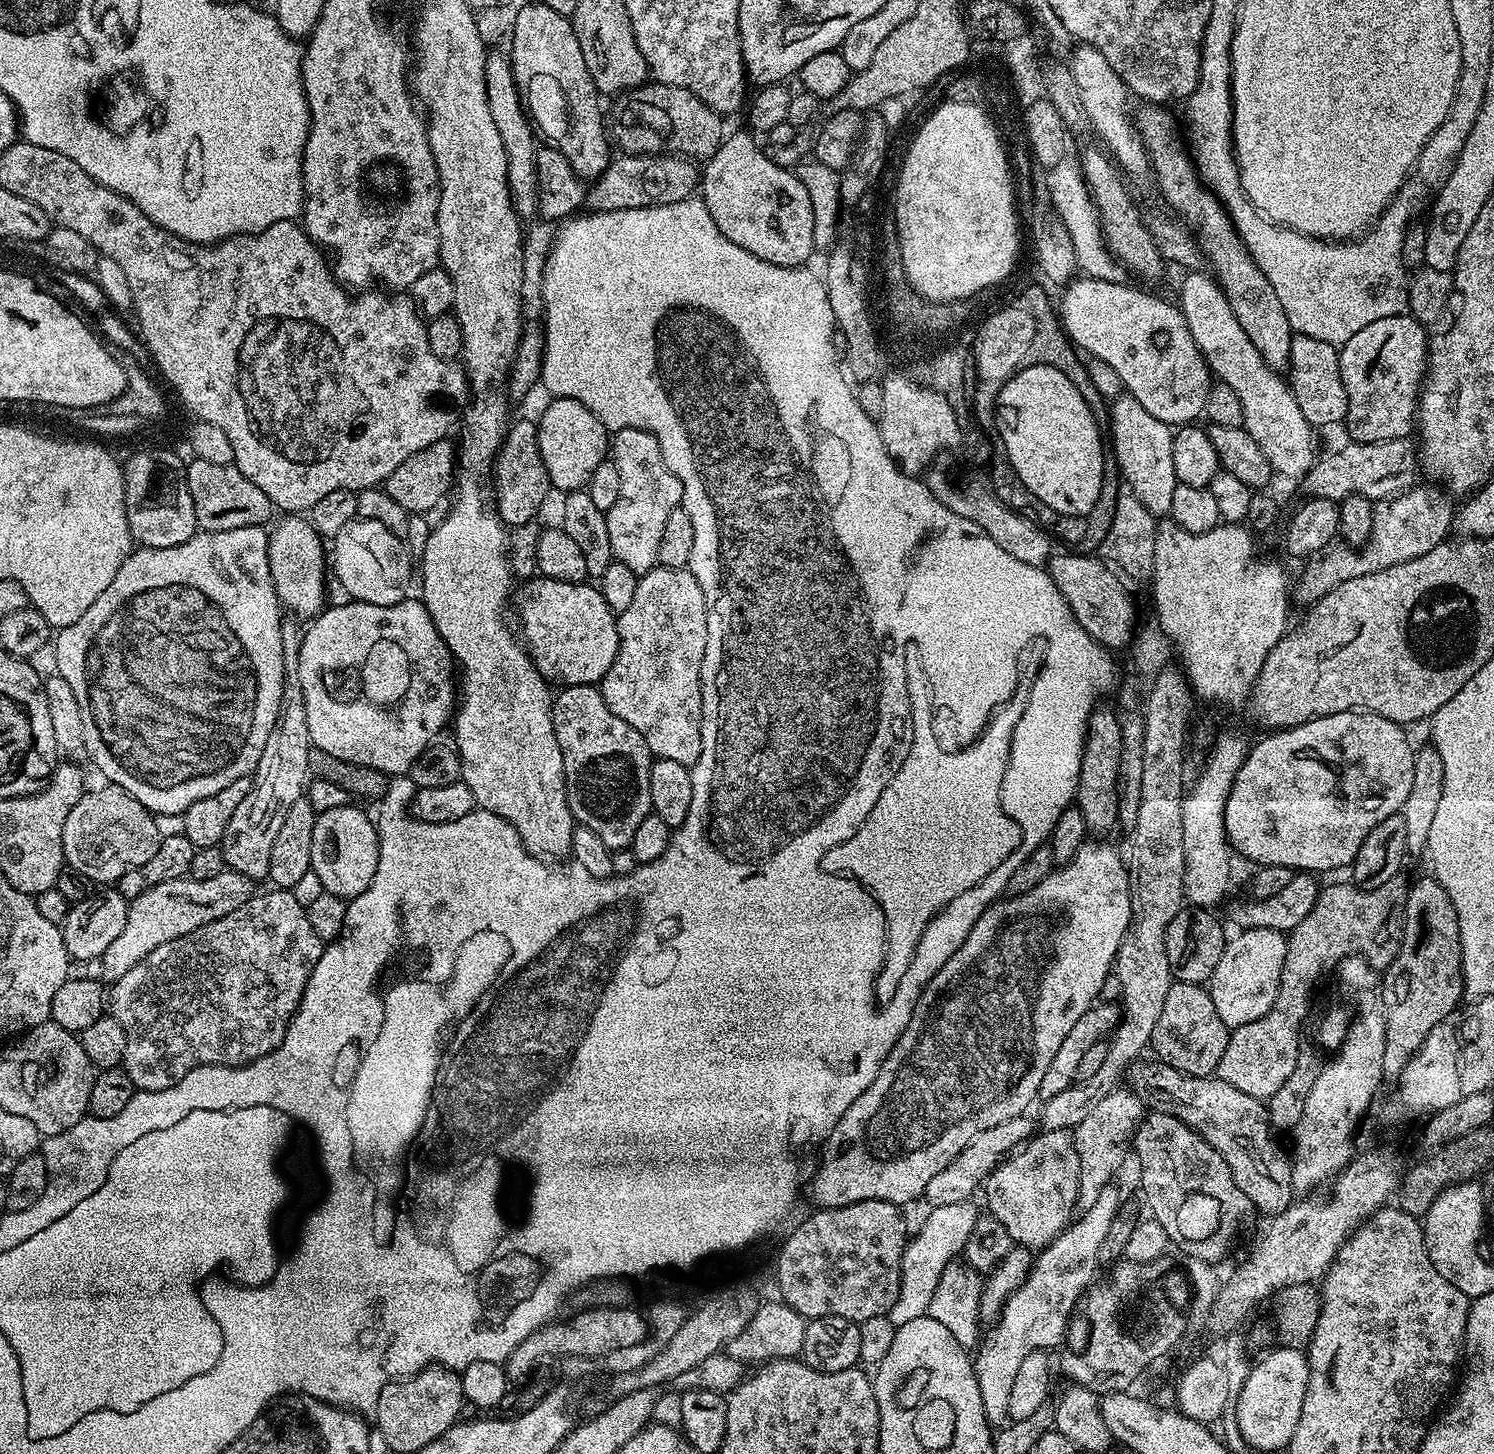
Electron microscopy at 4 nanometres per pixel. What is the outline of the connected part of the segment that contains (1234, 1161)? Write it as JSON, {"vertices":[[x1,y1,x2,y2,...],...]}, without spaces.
{"vertices":[[1159,1062,1142,1063,1132,1064,1126,1073,1127,1083,1141,1105,1178,1118,1187,1128,1210,1142,1210,1146,1222,1154,1226,1166,1230,1166,1238,1190,1250,1198,1257,1213,1265,1212,1265,1217,1271,1218,1293,1204,1292,1162,1289,1153,1285,1149,1283,1152,1272,1137,1265,1101,1250,1098,1250,1094,1234,1090,1234,1086,1219,1078,1187,1076]]}

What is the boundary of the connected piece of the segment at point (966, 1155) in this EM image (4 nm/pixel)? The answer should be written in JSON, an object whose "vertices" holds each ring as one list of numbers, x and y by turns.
{"vertices":[[1025,1114,1006,1118,1006,1122,998,1122,998,1126,990,1126,990,1130,982,1130,982,1134,978,1134,978,1138,974,1138,970,1146,966,1146,966,1150,962,1150,962,1154,958,1154,958,1158,954,1158,950,1166,946,1166,946,1170,941,1170,938,1174,934,1174,934,1178,930,1178,930,1186,926,1186,923,1199,929,1200,932,1208,950,1206,950,1202,969,1199,973,1195,971,1192,975,1188,977,1191,983,1185,989,1174,1000,1165,1001,1160,1015,1153,1021,1145,1032,1139,1038,1124,1030,1117,1031,1115]]}

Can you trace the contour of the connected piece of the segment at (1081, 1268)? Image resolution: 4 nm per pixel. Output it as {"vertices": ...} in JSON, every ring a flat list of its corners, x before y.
{"vertices":[[1108,1183,1102,1190,1102,1194,1098,1194,1098,1199,1094,1201,1094,1206,1090,1206,1090,1210,1079,1213,1075,1222,1069,1223,1059,1236,1055,1236,1045,1248,1039,1249,1038,1255,1032,1261,1032,1269,1028,1271,1028,1277,1001,1308,992,1336,986,1338,984,1336,975,1349,974,1367,978,1378,978,1390,982,1396,982,1410,993,1429,999,1430,1009,1423,1010,1386,1014,1386,1014,1377,1018,1374,1018,1366,1022,1366,1026,1354,1053,1350,1052,1348,1058,1346,1060,1348,1065,1343,1064,1336,1067,1333,1068,1321,1077,1311,1089,1285,1097,1279,1098,1250,1102,1247,1102,1242,1110,1230,1110,1222,1114,1222,1114,1218,1122,1207,1120,1192,1115,1186,1115,1183]]}

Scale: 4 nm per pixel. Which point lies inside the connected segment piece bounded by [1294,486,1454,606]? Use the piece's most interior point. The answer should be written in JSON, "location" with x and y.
{"location":[1406,525]}

